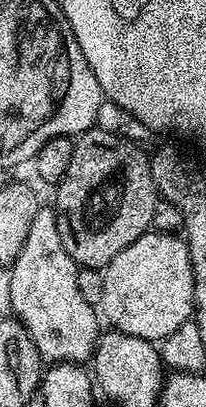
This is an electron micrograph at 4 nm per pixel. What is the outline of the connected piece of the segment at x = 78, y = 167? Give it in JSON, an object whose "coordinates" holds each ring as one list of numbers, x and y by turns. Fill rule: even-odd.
{"coordinates":[[97,128,79,135,74,141,74,156,70,159,70,168,66,168,66,176,55,187,56,203,54,203,54,209,56,211,56,219,58,220,58,232,62,236,62,248,66,248,66,252,70,252,70,256,76,262,77,267,85,270,103,271,104,267,110,264,110,260,114,260,114,256,118,256,118,252,122,252,122,248,130,248,130,244,134,244,134,240,138,240,142,235,149,233,150,230,158,195,156,185,154,184,154,176,150,172,149,155,147,153,143,154,134,143,127,142,126,139,128,138,123,133,111,134]]}

